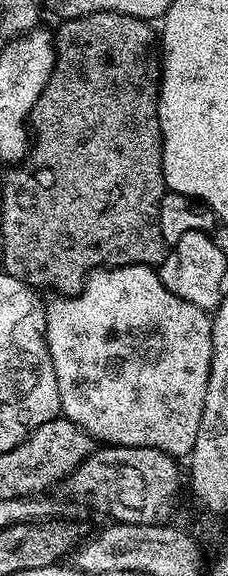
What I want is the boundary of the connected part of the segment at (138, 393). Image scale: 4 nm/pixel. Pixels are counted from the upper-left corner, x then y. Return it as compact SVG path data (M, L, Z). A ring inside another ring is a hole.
M133 263L127 267L95 269L86 276L86 281L83 283L81 291L77 292L73 297L54 297L54 300L52 300L51 303L47 302L44 308L46 310L46 344L48 345L48 353L52 357L52 369L56 369L56 385L60 391L60 405L62 406L61 414L74 422L80 430L86 432L87 435L91 435L95 441L102 445L109 445L111 447L151 447L152 449L160 449L164 453L168 453L175 457L189 456L190 451L196 445L196 433L200 429L200 417L204 413L204 397L206 396L206 390L208 389L208 377L210 376L210 366L212 365L211 316L196 305L190 304L188 301L173 295L172 292L161 283L161 278L158 275L157 270L155 270L153 266L144 263Z

